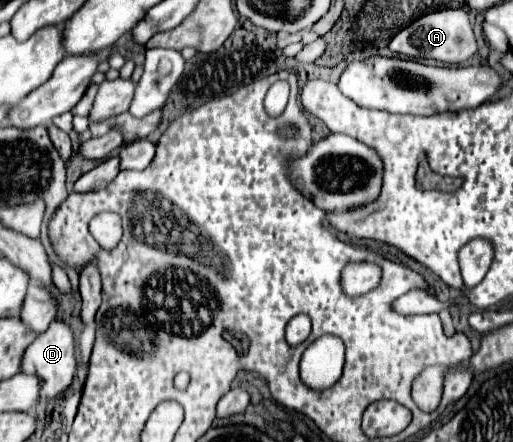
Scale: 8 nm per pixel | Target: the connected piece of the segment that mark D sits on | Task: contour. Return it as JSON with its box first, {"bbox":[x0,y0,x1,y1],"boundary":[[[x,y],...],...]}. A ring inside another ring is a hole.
{"bbox":[23,320,77,398],"boundary":[[[55,320],[43,334],[37,336],[37,340],[25,350],[23,356],[23,372],[35,374],[41,378],[41,396],[53,398],[59,392],[67,390],[73,382],[77,370],[77,354],[75,354],[75,334],[69,322]]]}

